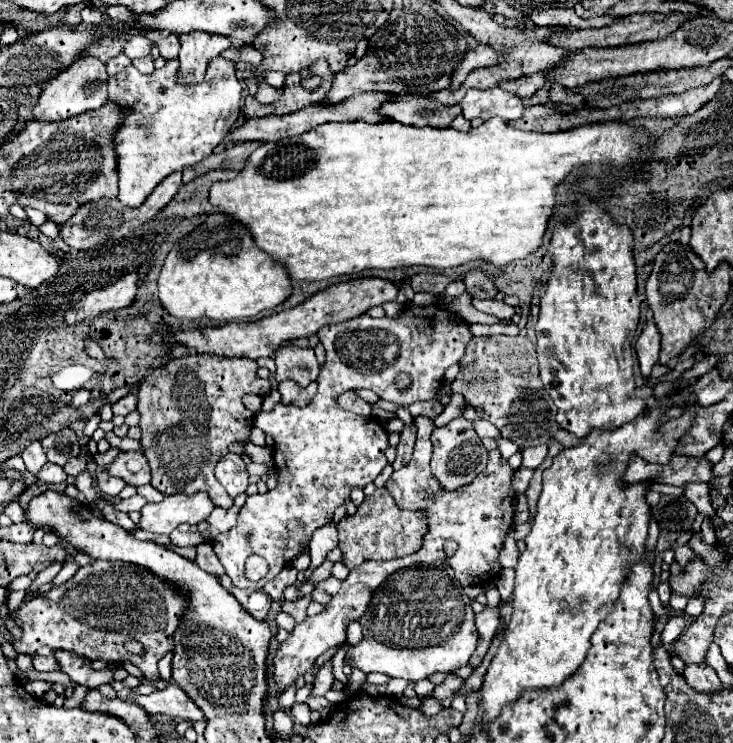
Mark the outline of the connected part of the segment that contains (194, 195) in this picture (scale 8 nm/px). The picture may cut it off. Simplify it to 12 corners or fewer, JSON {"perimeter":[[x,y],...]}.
{"perimeter":[[214,170],[182,186],[156,218],[212,212],[210,184],[234,178]]}

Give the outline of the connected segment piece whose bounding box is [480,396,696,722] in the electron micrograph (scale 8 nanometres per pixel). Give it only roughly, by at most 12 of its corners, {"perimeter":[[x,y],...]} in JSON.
{"perimeter":[[696,404],[594,428],[544,470],[484,722],[576,672],[644,556]]}

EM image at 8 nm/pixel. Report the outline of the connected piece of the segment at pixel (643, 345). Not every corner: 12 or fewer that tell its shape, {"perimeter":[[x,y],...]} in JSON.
{"perimeter":[[646,322],[634,348],[642,376],[648,376],[660,354],[660,332]]}

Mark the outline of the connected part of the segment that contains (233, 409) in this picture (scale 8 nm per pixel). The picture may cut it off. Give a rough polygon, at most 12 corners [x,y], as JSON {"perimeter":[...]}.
{"perimeter":[[174,358],[138,386],[144,456],[162,494],[232,498],[228,446],[258,464],[248,358]]}

